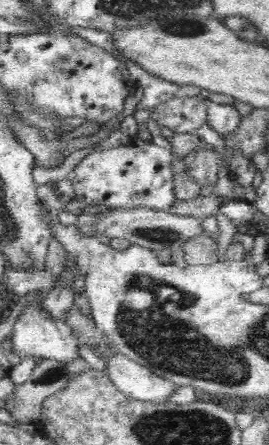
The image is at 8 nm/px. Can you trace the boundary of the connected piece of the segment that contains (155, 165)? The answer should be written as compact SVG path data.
M134 139L130 146L116 149L94 149L74 170L75 198L86 203L114 206L169 209L174 203L171 181L171 159L174 153L153 143Z

